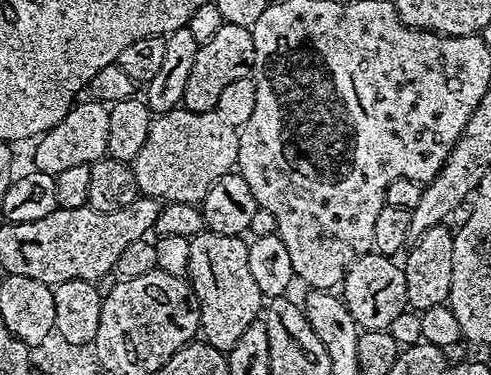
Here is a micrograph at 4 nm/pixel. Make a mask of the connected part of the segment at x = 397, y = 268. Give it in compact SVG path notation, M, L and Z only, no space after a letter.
M374 251L357 259L349 266L341 282L342 289L342 302L352 315L354 322L362 330L388 330L408 308L404 268L392 258L382 256Z

